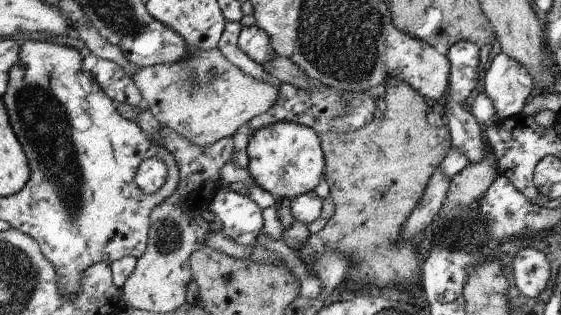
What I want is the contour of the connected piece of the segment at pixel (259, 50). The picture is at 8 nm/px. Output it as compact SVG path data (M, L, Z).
M257 25L242 26L237 44L247 57L261 66L274 58L275 52L269 35Z

